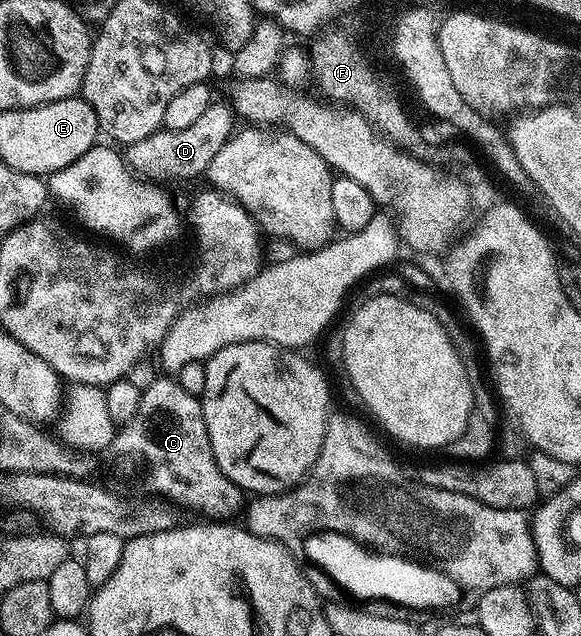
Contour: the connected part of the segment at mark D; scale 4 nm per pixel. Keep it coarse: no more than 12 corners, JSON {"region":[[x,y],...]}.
{"region":[[214,101],[187,129],[127,144],[133,172],[196,179],[237,130]]}

